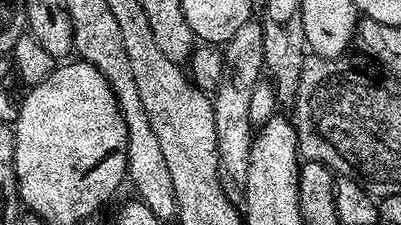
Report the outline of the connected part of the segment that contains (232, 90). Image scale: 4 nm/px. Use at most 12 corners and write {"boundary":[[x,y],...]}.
{"boundary":[[251,19],[222,51],[212,95],[219,179],[239,204],[248,180],[250,100],[264,66]]}

